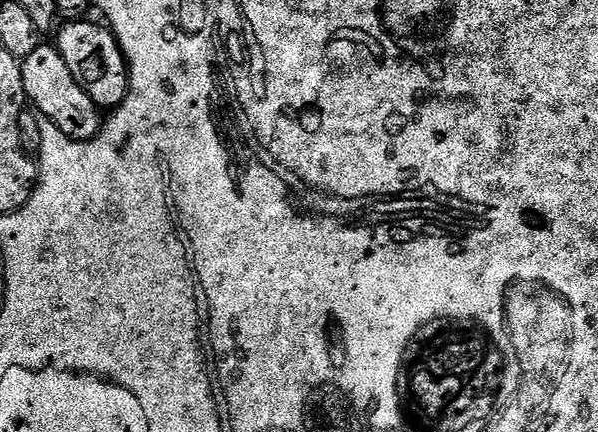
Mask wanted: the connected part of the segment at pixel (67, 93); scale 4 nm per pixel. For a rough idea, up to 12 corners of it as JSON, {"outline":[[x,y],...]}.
{"outline":[[54,44],[21,64],[28,102],[74,141],[92,141],[101,110]]}

